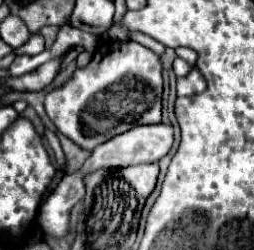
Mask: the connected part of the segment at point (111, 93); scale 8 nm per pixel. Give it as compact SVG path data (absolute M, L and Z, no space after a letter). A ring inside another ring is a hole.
M105 41L91 63L45 95L45 111L59 133L81 149L93 151L107 139L137 125L161 121L163 65L151 49L131 41Z

